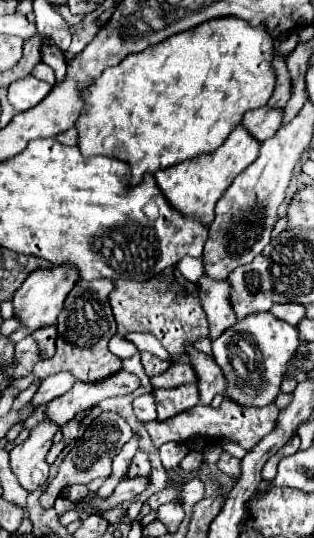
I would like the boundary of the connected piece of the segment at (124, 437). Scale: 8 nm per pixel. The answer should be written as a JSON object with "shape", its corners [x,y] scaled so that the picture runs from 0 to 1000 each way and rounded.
{"shape":[[[325,768],[318,775],[306,775],[268,801],[268,809],[255,816],[242,816],[236,831],[223,835],[223,842],[204,849],[185,883],[159,894],[159,901],[140,909],[134,924],[127,924],[127,939],[140,946],[159,946],[178,931],[178,920],[191,920],[191,913],[210,901],[236,901],[236,898],[261,898],[280,901],[287,894],[312,890],[312,887],[344,887],[357,879],[357,853],[376,846],[376,838],[389,835],[395,823],[408,823],[420,816],[420,797],[414,790],[369,768]]]}

